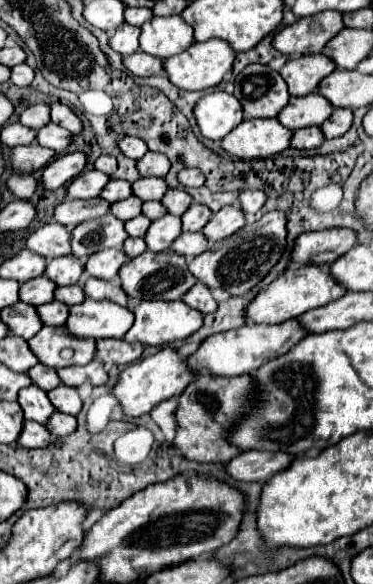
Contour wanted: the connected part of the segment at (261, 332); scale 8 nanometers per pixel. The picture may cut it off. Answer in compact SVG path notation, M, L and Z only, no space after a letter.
M289 319L279 325L263 325L263 323L247 323L239 329L231 329L225 333L217 333L209 339L205 339L199 347L197 353L189 357L189 365L195 371L211 371L213 375L225 375L225 377L235 377L241 373L253 373L257 371L263 363L281 357L289 353L299 341L303 341L309 333L297 319Z

